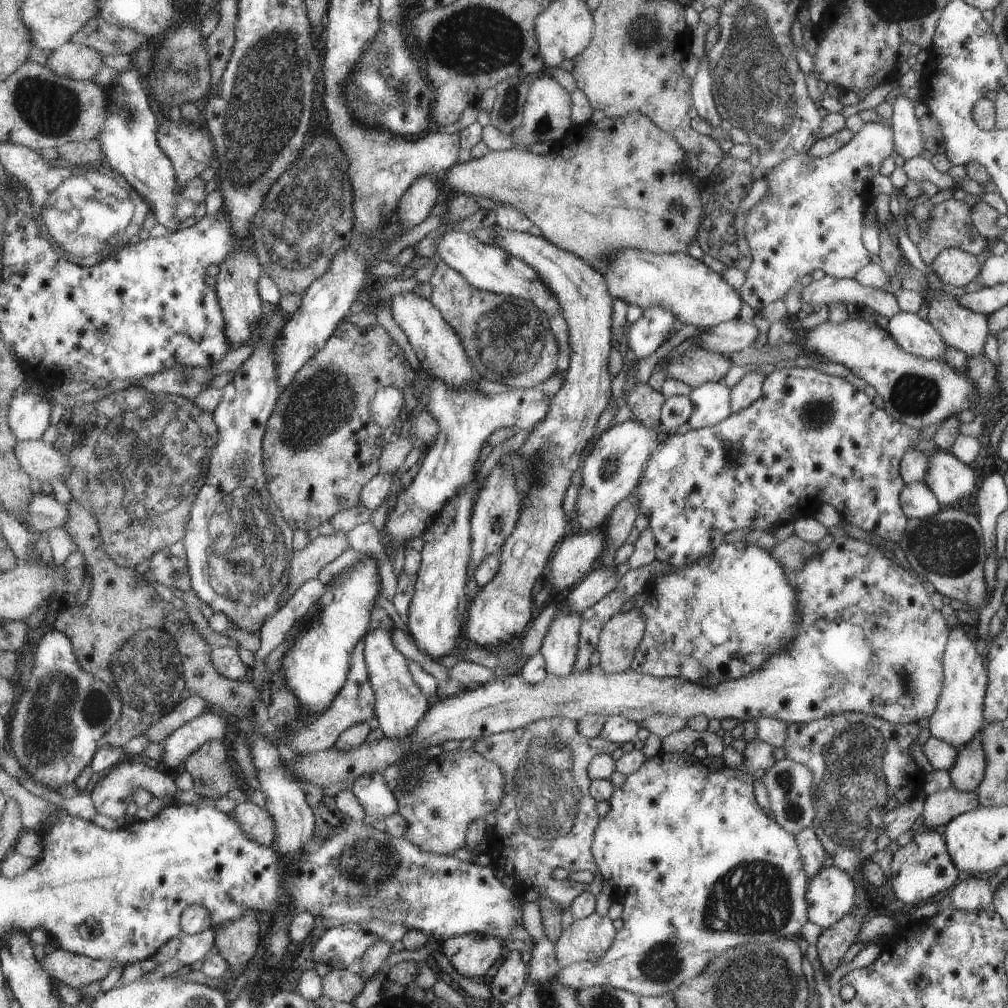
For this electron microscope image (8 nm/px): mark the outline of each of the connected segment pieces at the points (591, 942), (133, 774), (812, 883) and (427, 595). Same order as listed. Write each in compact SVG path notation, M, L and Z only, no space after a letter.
M594 912L586 918L575 920L558 938L558 962L565 968L576 962L598 960L612 946L615 937L616 930L608 916Z
M142 758L125 759L124 763L116 766L112 772L100 777L97 783L90 787L90 792L92 793L92 798L94 798L97 811L102 815L107 815L117 820L126 816L128 806L135 802L134 796L136 796L136 792L140 788L146 788L156 797L163 798L166 805L175 802L174 796L180 792L176 777L173 777L166 769Z
M840 868L822 869L817 877L809 880L806 900L808 921L830 928L853 912L858 900L858 882Z
M478 474L473 475L473 481L459 493L454 494L453 499L441 510L430 522L428 529L422 534L424 548L421 552L421 564L416 574L416 583L414 584L414 599L409 616L408 626L411 628L414 643L416 647L433 660L442 656L450 655L450 652L458 646L458 636L462 634L462 618L466 614L466 578L468 578L469 559L472 557L472 520L473 512L477 506L478 498L481 497L482 488L485 480L477 480Z

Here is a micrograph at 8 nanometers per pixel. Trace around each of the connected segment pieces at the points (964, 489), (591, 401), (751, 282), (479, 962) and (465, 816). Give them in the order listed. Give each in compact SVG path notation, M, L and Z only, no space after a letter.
M935 450L930 455L930 466L924 476L926 485L937 496L942 507L960 505L979 489L970 466L963 464L949 451Z
M498 225L496 234L496 246L508 252L511 256L524 260L529 266L541 276L545 286L557 296L560 303L562 314L568 323L568 342L570 346L570 366L565 373L565 379L560 391L552 398L547 418L544 418L528 434L526 442L519 449L528 462L533 463L533 468L537 477L534 478L534 488L528 498L524 499L525 505L521 506L520 520L517 528L510 538L502 546L500 552L500 568L494 580L490 580L482 591L478 593L474 602L470 606L468 614L466 637L488 651L496 651L500 646L504 646L512 641L512 634L518 636L524 632L524 628L532 620L532 592L534 582L538 580L540 574L546 573L548 558L554 550L558 540L566 534L566 518L562 510L562 500L564 500L564 490L570 486L572 474L578 470L580 460L582 460L582 450L586 448L588 440L594 434L594 424L598 422L600 414L604 412L608 400L610 400L610 376L608 376L608 354L612 354L612 329L613 329L613 301L614 297L609 290L609 283L606 282L604 275L594 270L590 264L577 255L555 246L543 236L532 236L528 232L517 232L516 230L506 230Z
M886 120L884 123L866 122L860 132L855 134L853 141L830 156L809 156L809 164L805 164L803 156L808 154L792 154L772 168L772 172L765 176L768 180L767 190L748 210L744 225L746 242L752 256L751 264L746 270L746 280L738 288L744 304L752 306L758 312L768 304L786 297L797 284L798 278L802 278L804 274L820 269L834 278L854 279L873 260L862 244L862 204L864 198L872 197L868 194L870 178L876 177L882 162L891 156L895 141L896 136L892 134L892 128Z
M468 933L444 939L440 951L466 978L484 976L488 968L500 958L505 941L496 936Z
M473 749L470 750L451 750L442 752L436 758L430 760L425 767L418 768L415 773L418 782L414 784L414 790L408 794L402 786L394 787L395 794L399 799L401 815L409 823L408 831L404 837L416 846L420 846L426 852L436 855L452 855L454 850L465 847L465 832L470 824L477 819L483 818L494 813L498 806L505 801L506 794L506 775L496 762L484 758Z

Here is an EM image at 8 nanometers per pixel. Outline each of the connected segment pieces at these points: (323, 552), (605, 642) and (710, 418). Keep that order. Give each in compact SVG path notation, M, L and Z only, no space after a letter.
M326 529L306 550L297 552L290 584L282 596L282 608L290 602L296 590L308 580L318 579L323 568L342 556L344 552L348 552L350 548L352 549L352 542L346 532Z
M636 607L612 616L600 632L598 666L605 673L620 673L631 669L647 625L641 610Z
M724 380L692 389L689 396L692 411L687 421L692 430L719 424L731 416L730 394Z

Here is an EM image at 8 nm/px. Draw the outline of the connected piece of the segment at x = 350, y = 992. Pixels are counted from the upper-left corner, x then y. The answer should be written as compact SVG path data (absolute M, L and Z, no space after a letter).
M332 969L323 977L324 995L334 1003L353 1003L366 988L366 978L356 969Z

